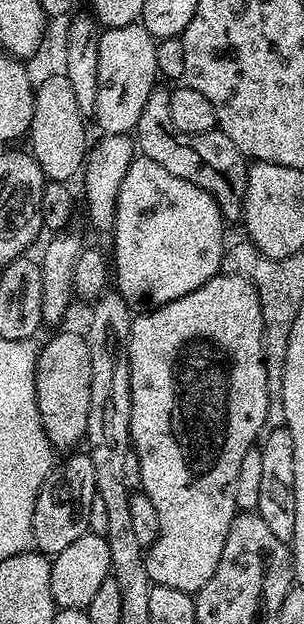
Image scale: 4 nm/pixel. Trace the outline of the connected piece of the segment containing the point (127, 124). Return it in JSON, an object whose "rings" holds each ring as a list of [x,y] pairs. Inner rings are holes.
{"rings":[[[140,24],[100,31],[98,91],[92,117],[97,121],[102,135],[128,135],[136,131],[143,104],[147,104],[147,96],[151,96],[159,82],[156,51],[157,42],[149,35],[147,28]]]}

